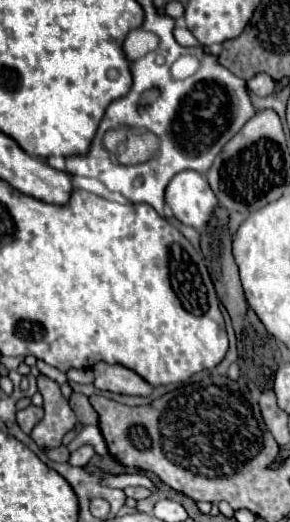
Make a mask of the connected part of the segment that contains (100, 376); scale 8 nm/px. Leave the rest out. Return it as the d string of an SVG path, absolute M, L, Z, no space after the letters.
M98 362L94 366L94 386L98 390L108 390L108 392L118 392L118 394L134 394L134 396L150 396L152 386L138 376L134 370L122 366L122 364L106 364Z

